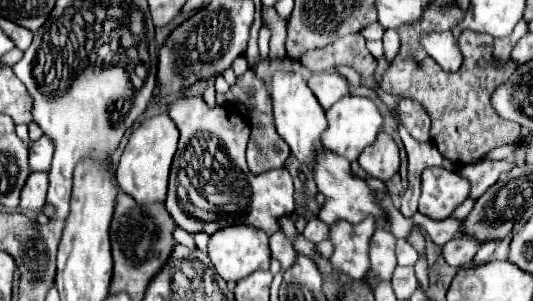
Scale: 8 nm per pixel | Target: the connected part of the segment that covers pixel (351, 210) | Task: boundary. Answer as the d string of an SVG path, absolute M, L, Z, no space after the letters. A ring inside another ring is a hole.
M323 148L323 152L317 150L317 158L315 158L311 170L313 170L313 180L315 180L317 188L319 188L319 192L327 196L325 206L323 206L323 208L319 210L319 214L317 214L325 224L337 224L339 220L345 220L345 222L349 222L349 224L357 224L357 222L361 222L365 216L371 214L371 216L375 216L377 224L383 226L383 220L385 220L385 218L383 218L383 210L381 210L379 204L375 202L373 192L367 188L365 180L357 178L357 176L351 172L349 160L345 160L343 156L335 154L335 152L327 150L327 148Z

